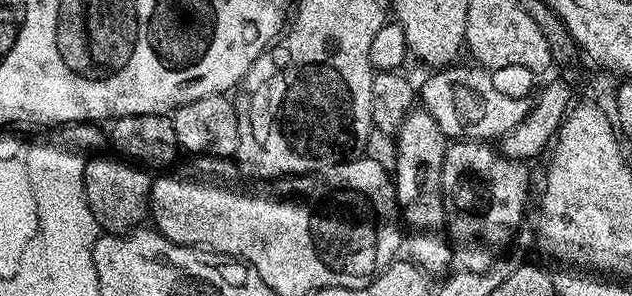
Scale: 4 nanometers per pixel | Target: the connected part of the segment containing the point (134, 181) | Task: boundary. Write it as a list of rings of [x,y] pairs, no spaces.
[[[120,157],[112,158],[90,158],[86,162],[83,189],[87,197],[87,205],[95,217],[98,228],[110,235],[124,235],[140,228],[144,224],[141,223],[144,219],[146,222],[151,175],[148,170],[132,162]]]

